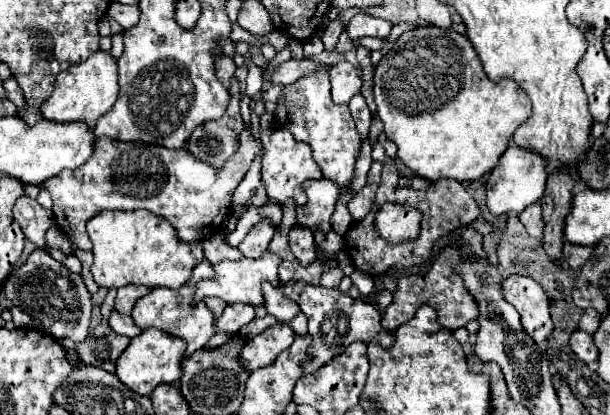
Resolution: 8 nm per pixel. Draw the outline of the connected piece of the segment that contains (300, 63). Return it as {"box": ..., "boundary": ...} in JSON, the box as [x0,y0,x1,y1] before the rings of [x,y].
{"box":[271,58,317,84],"boundary":[[[303,58],[303,60],[287,60],[283,64],[279,64],[271,76],[271,82],[279,82],[279,84],[293,84],[297,82],[299,78],[303,76],[309,76],[317,70],[317,64],[315,60],[309,60],[309,58]]]}

